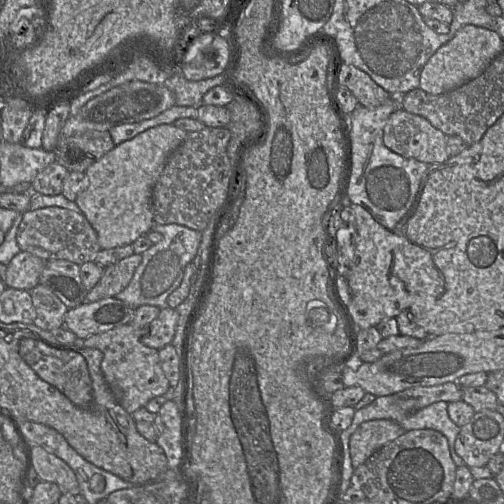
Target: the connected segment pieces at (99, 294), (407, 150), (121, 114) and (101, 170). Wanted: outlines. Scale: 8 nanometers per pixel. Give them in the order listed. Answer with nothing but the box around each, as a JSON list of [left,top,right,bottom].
[[85,253,142,302],[383,108,449,164],[62,81,176,138],[74,124,187,249]]

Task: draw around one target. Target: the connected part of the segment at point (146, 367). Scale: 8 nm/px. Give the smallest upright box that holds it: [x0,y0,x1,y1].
[82,323,171,413]

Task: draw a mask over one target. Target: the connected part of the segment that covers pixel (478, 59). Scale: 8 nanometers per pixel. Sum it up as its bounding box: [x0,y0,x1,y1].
[419,25,503,95]

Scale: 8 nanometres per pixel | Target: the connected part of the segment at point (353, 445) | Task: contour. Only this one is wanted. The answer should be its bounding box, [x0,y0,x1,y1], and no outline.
[349,419,405,468]

